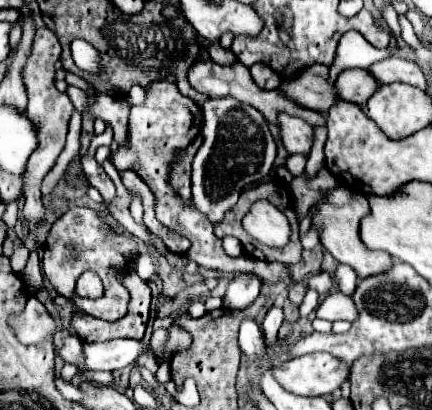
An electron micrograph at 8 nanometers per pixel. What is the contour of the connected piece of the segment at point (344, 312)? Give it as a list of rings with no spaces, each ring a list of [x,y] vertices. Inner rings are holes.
[[[336,292],[336,294],[328,294],[322,300],[322,304],[316,310],[316,316],[324,318],[324,320],[330,320],[330,322],[334,322],[334,320],[354,322],[358,318],[358,310],[356,310],[350,296],[342,294],[342,292]]]

